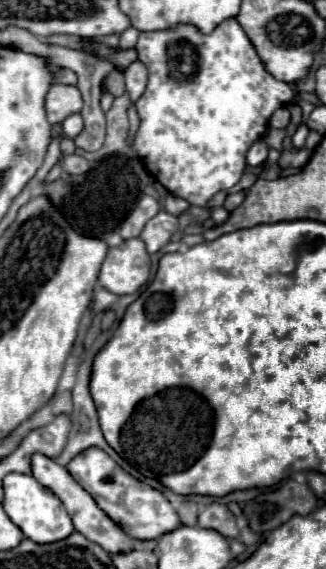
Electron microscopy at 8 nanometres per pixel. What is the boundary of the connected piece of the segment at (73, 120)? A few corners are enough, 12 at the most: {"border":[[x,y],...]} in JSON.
{"border":[[78,113],[62,123],[64,135],[74,139],[84,121]]}

